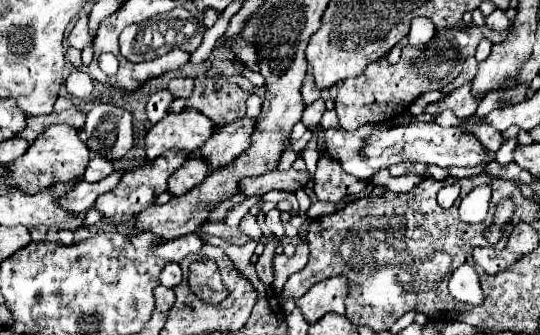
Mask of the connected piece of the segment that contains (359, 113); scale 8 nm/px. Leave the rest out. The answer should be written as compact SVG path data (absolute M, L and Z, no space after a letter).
M470 24L460 30L458 28L442 30L426 46L420 48L402 46L398 64L388 64L386 58L372 62L360 76L346 78L344 82L338 84L340 92L334 110L338 112L342 128L356 130L366 122L390 122L402 116L420 94L426 94L430 90L442 90L444 86L448 86L460 74L464 60L468 56L474 56L476 46L482 38L500 42L500 38L504 36L506 32L494 32L488 26Z

